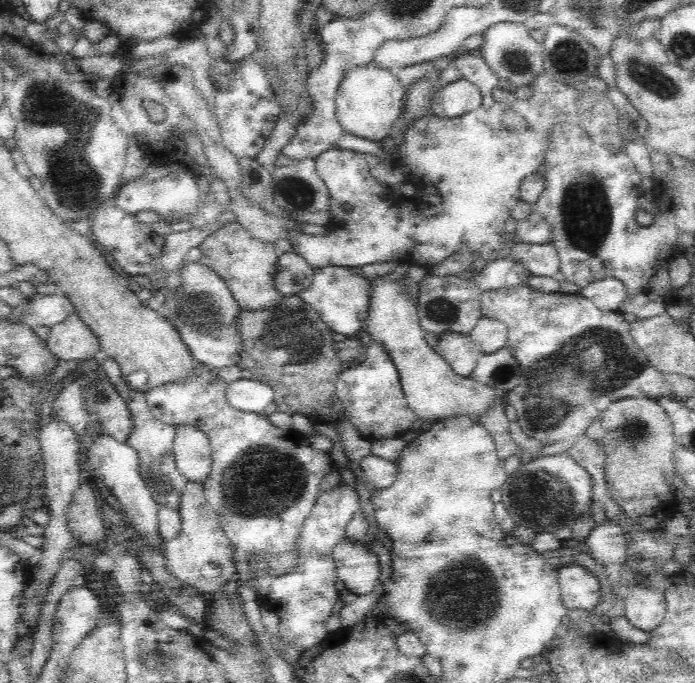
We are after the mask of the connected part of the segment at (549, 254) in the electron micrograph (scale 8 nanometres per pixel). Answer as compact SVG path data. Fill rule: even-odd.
M512 240L512 258L522 262L532 276L546 276L552 278L560 272L560 254L558 248L548 244L526 244L520 240Z

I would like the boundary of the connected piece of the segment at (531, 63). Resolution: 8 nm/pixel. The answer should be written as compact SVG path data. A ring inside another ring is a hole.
M496 24L488 28L488 32L484 34L482 58L488 64L488 68L496 74L498 80L512 84L512 90L520 86L530 86L540 74L544 74L542 54L544 54L544 44L536 42L530 36L530 30L526 24Z

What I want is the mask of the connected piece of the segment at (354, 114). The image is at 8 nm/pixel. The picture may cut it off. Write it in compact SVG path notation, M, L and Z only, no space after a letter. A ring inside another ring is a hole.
M370 62L368 66L352 68L352 72L344 76L340 90L336 94L336 118L344 134L384 142L384 138L392 132L392 126L404 112L404 100L406 100L406 86L402 86L398 76L392 76L388 70Z

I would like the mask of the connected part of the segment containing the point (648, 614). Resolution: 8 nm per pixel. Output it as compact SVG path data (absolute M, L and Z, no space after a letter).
M662 570L644 576L642 584L630 586L628 596L624 598L624 616L630 620L632 626L654 632L666 618L666 574Z

